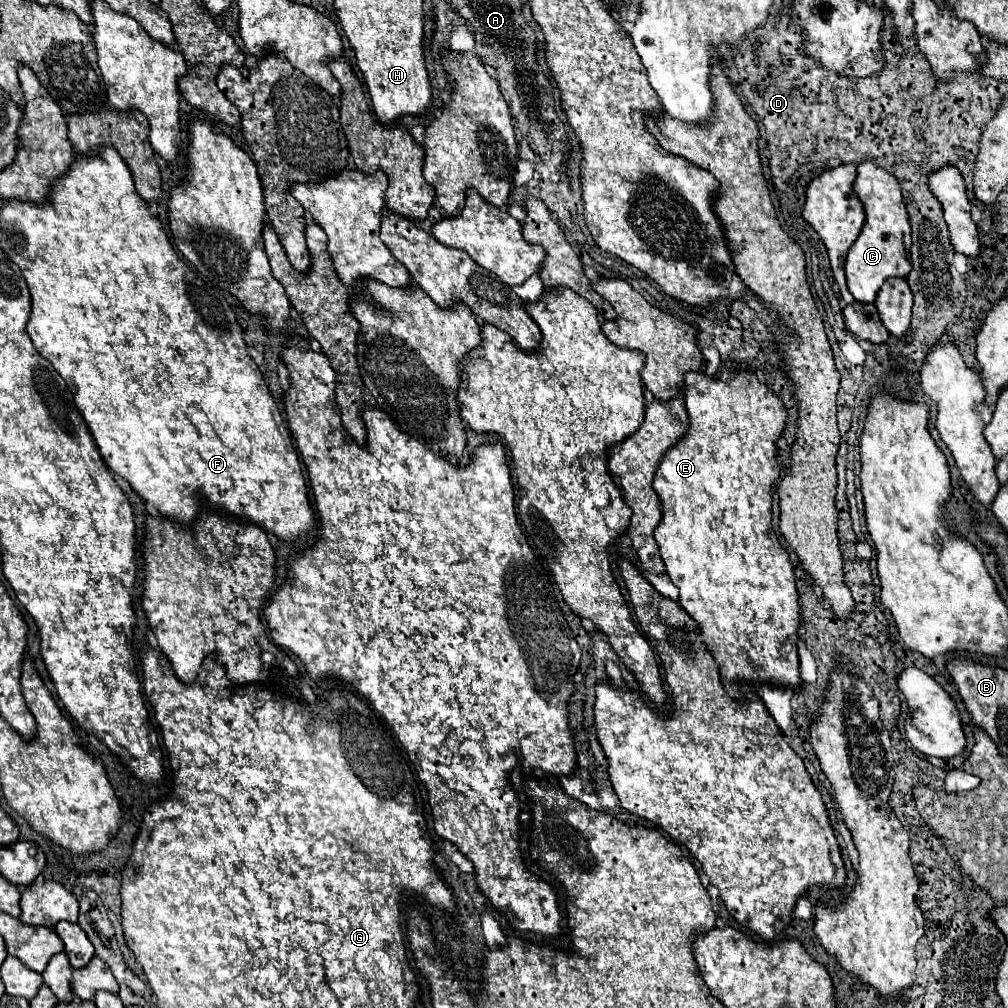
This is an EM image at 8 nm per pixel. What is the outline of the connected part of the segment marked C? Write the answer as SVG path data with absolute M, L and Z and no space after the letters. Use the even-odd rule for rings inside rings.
M869 161L859 163L853 189L855 189L857 197L863 201L867 219L861 229L861 235L851 245L847 259L845 259L847 287L849 287L849 293L855 297L855 301L875 303L877 291L881 289L881 285L887 279L891 279L891 277L905 279L911 271L909 217L905 211L903 197L901 197L901 187L899 187L897 179L893 179L893 175L889 175L885 169L869 163Z

